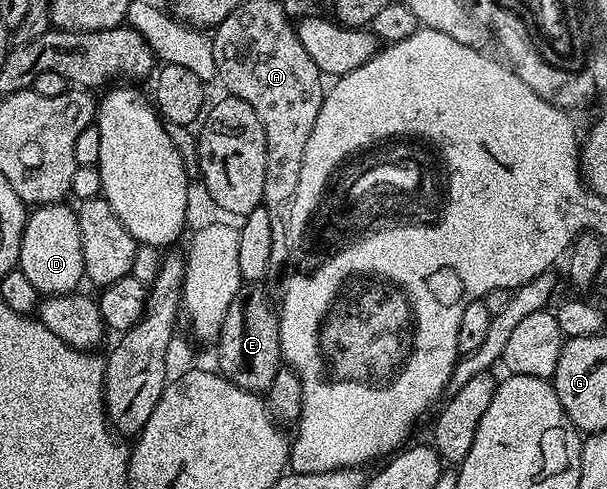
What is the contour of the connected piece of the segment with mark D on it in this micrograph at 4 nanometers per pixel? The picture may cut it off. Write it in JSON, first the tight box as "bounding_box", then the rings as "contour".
{"bounding_box":[17,203,85,297],"contour":[[[67,203],[41,205],[27,214],[17,268],[43,297],[76,292],[85,281],[81,231],[77,227],[76,210],[69,206]]]}

